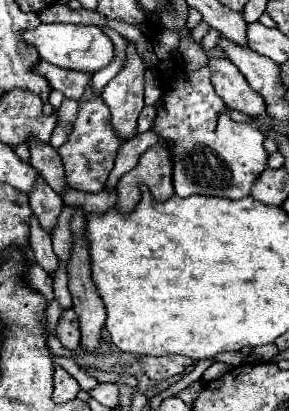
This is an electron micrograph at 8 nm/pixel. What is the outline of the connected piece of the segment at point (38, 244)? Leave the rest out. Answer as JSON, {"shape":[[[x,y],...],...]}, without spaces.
{"shape":[[[31,216],[31,226],[29,226],[31,234],[29,234],[29,248],[31,248],[31,258],[35,258],[35,262],[49,274],[53,274],[59,266],[57,256],[51,248],[51,236],[41,228],[39,220],[35,216]]]}

